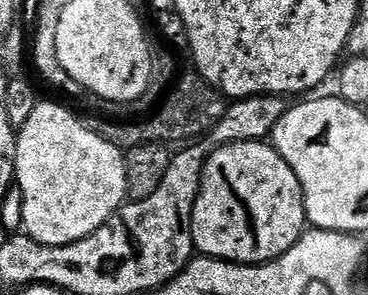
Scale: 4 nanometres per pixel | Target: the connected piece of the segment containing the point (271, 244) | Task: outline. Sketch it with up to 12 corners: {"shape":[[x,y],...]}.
{"shape":[[274,144],[207,160],[193,211],[202,256],[276,261],[308,225]]}

